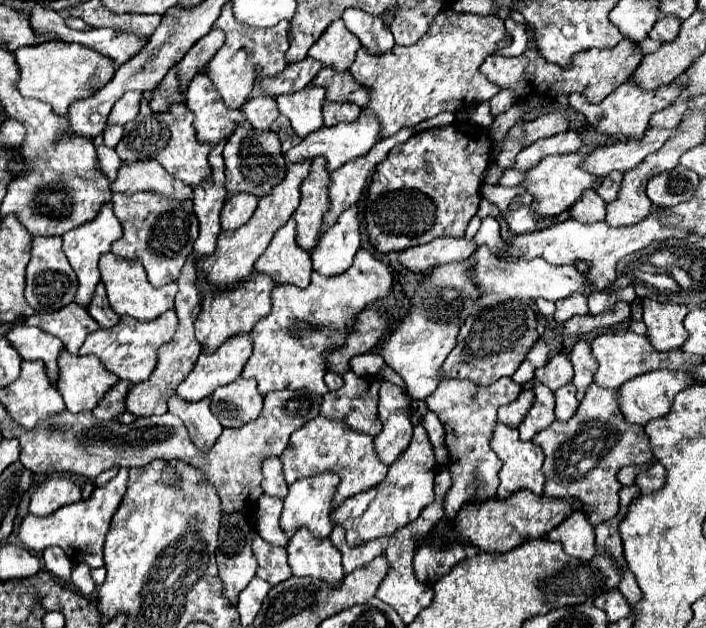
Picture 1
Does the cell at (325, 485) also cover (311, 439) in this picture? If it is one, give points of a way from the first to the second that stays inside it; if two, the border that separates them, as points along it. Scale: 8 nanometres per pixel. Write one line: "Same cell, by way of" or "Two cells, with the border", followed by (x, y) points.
Two cells, with the border (288, 486), (302, 477), (311, 477), (323, 472), (337, 473), (339, 475), (339, 485), (334, 495), (333, 510)

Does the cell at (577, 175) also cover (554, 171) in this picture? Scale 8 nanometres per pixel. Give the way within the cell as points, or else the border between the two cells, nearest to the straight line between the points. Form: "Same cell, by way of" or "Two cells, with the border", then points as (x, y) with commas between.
Same cell, by way of (566, 176)

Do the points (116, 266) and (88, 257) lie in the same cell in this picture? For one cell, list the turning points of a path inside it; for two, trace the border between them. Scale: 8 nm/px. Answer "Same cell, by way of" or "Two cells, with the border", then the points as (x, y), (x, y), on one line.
Two cells, with the border (101, 282), (101, 275), (98, 269), (98, 263), (100, 257), (104, 253), (111, 252)

